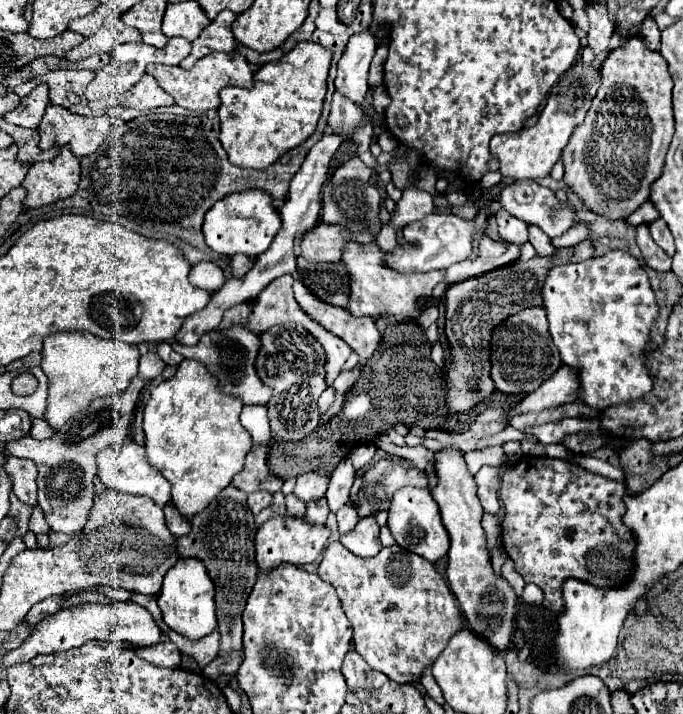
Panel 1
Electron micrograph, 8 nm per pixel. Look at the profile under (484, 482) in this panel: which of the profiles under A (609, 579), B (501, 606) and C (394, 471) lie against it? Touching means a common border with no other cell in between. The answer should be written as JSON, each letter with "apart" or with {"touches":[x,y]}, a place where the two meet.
{"A":{"touches":[498,490]},"B":{"touches":[477,495]},"C":"apart"}

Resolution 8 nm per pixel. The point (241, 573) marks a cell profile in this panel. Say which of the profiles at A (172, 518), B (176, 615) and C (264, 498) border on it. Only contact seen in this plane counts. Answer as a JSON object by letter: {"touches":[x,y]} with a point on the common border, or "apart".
{"A":{"touches":[186,532]},"B":{"touches":[212,583]},"C":{"touches":[248,505]}}

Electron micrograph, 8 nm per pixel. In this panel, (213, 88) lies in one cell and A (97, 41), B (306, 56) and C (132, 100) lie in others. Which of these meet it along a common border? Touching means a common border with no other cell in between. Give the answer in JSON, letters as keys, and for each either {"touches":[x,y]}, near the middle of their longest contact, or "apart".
{"A":"apart","B":{"touches":[234,85]},"C":{"touches":[161,87]}}

